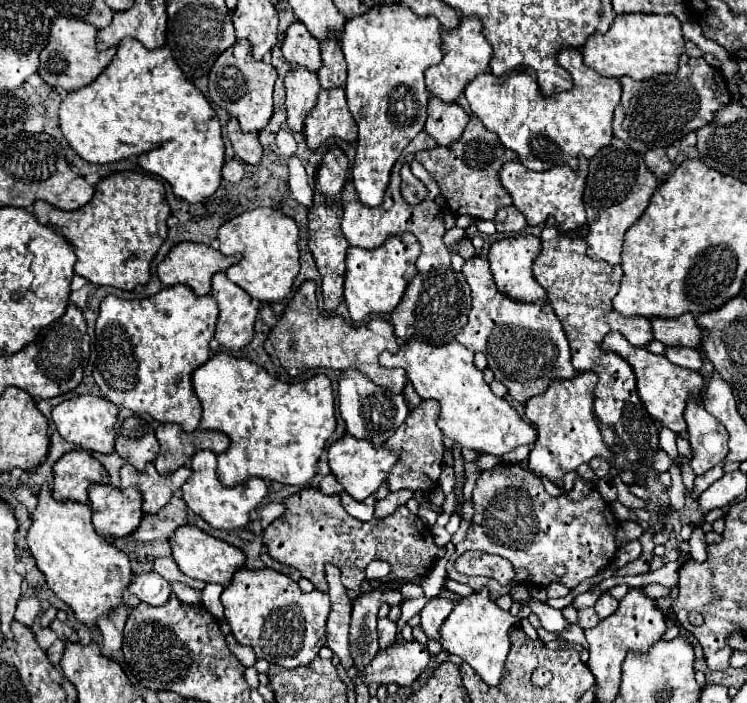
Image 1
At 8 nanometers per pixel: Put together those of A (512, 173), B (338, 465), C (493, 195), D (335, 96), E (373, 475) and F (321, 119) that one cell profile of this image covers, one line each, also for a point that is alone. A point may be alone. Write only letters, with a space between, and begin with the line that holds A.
A
B E
C
D F

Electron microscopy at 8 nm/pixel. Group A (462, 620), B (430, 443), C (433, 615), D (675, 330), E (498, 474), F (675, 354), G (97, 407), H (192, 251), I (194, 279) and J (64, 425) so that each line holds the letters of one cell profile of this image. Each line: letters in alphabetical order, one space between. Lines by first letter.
A
B
C
D
E
F
G J
H I

